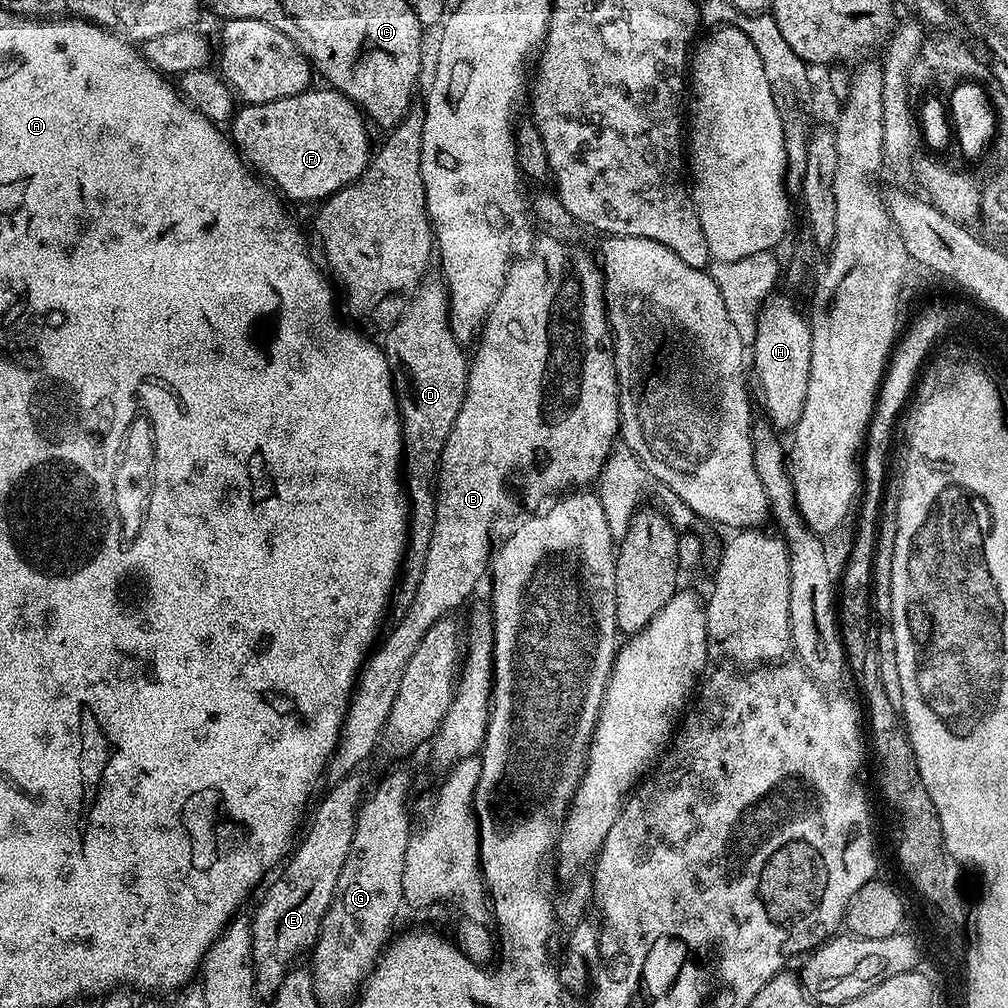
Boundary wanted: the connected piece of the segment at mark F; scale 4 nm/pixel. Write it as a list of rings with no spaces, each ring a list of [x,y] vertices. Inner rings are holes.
[[[313,86],[307,92],[299,92],[293,96],[278,98],[274,102],[266,102],[265,104],[244,104],[230,121],[230,129],[232,128],[232,132],[230,131],[230,140],[231,143],[235,144],[236,151],[243,155],[253,172],[263,177],[288,202],[291,202],[291,200],[316,200],[315,202],[323,202],[329,196],[333,196],[338,189],[344,188],[347,184],[352,183],[353,180],[358,179],[364,173],[365,168],[368,167],[370,159],[370,151],[368,152],[369,121],[366,119],[364,113],[361,112],[360,107],[349,96],[343,96],[342,93],[336,91],[331,86],[323,87]]]

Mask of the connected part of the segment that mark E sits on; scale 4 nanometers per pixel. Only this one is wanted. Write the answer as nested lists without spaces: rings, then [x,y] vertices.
[[[353,774],[327,789],[324,801],[316,808],[312,829],[304,842],[295,849],[288,866],[268,888],[264,901],[256,908],[252,925],[252,975],[256,979],[257,993],[274,994],[286,974],[297,963],[299,952],[307,953],[316,944],[326,910],[336,893],[338,874],[342,874],[342,862],[350,854],[350,842],[354,842],[356,813],[362,805],[366,787]]]

